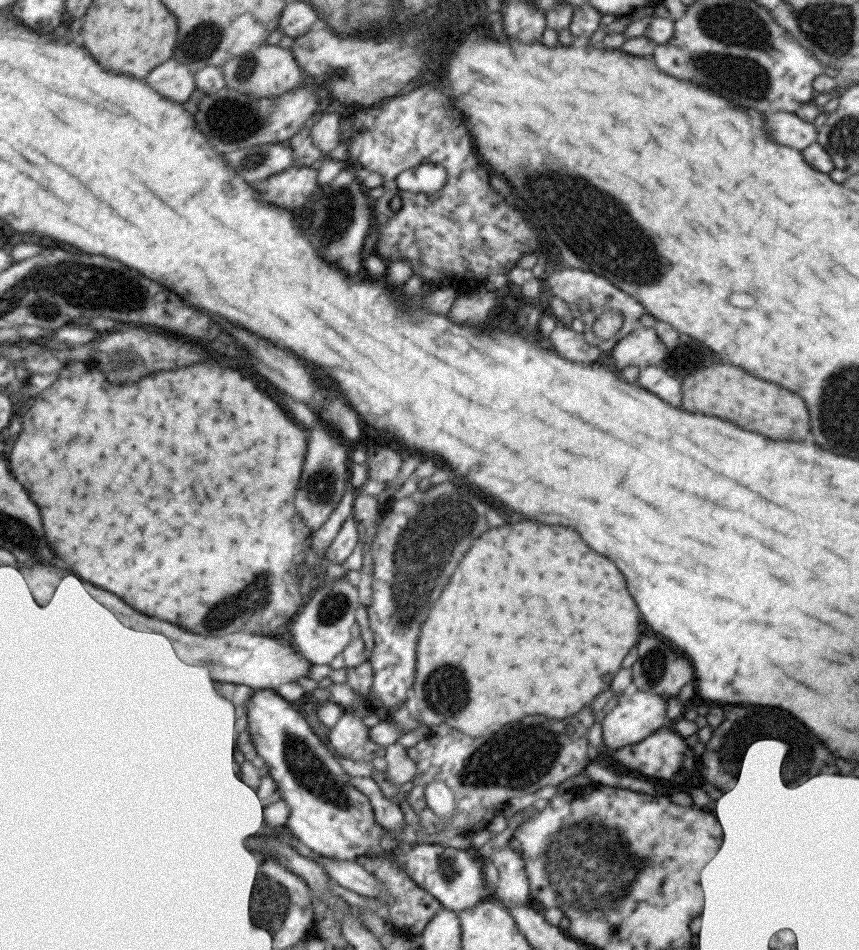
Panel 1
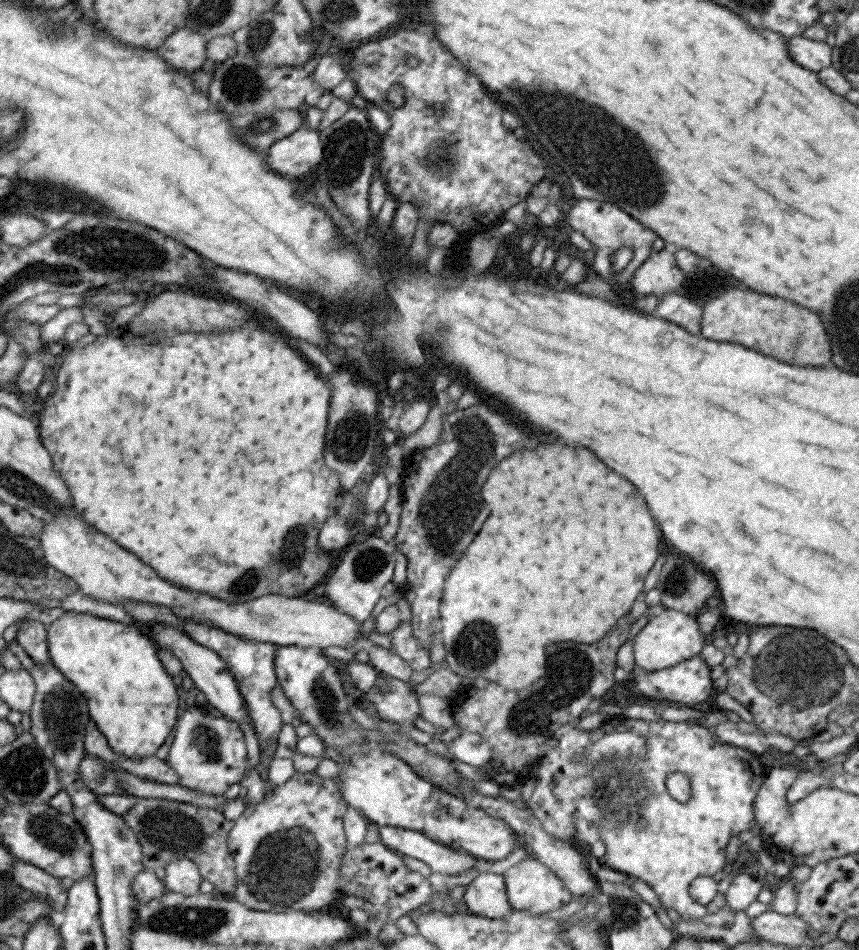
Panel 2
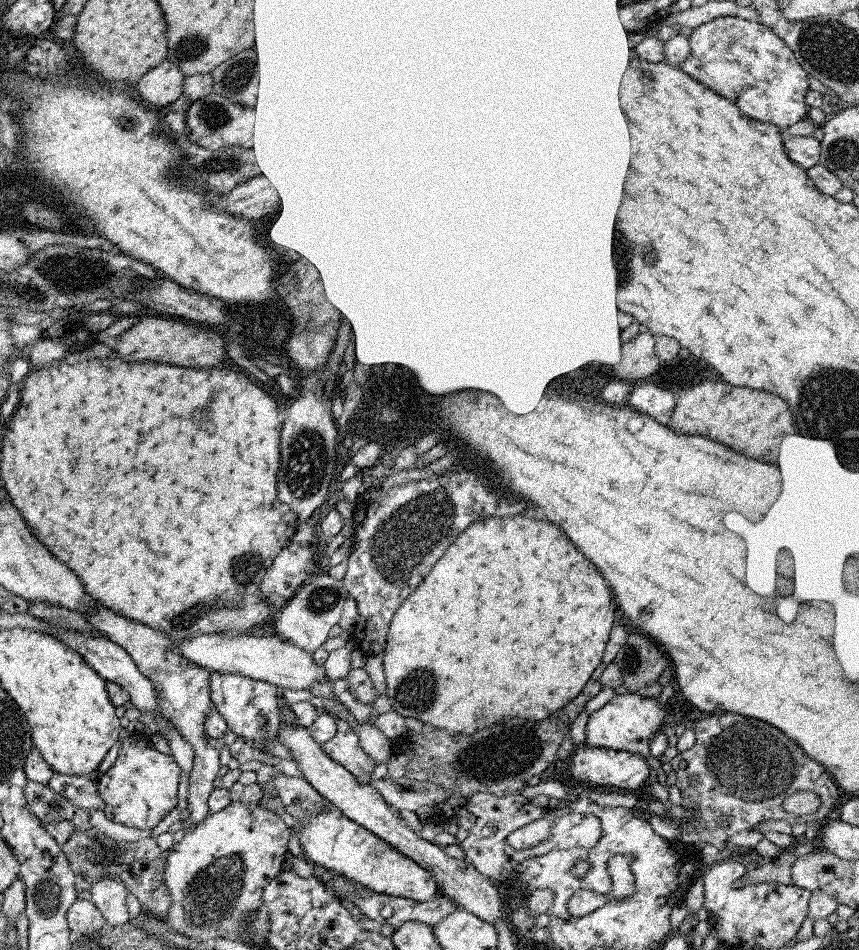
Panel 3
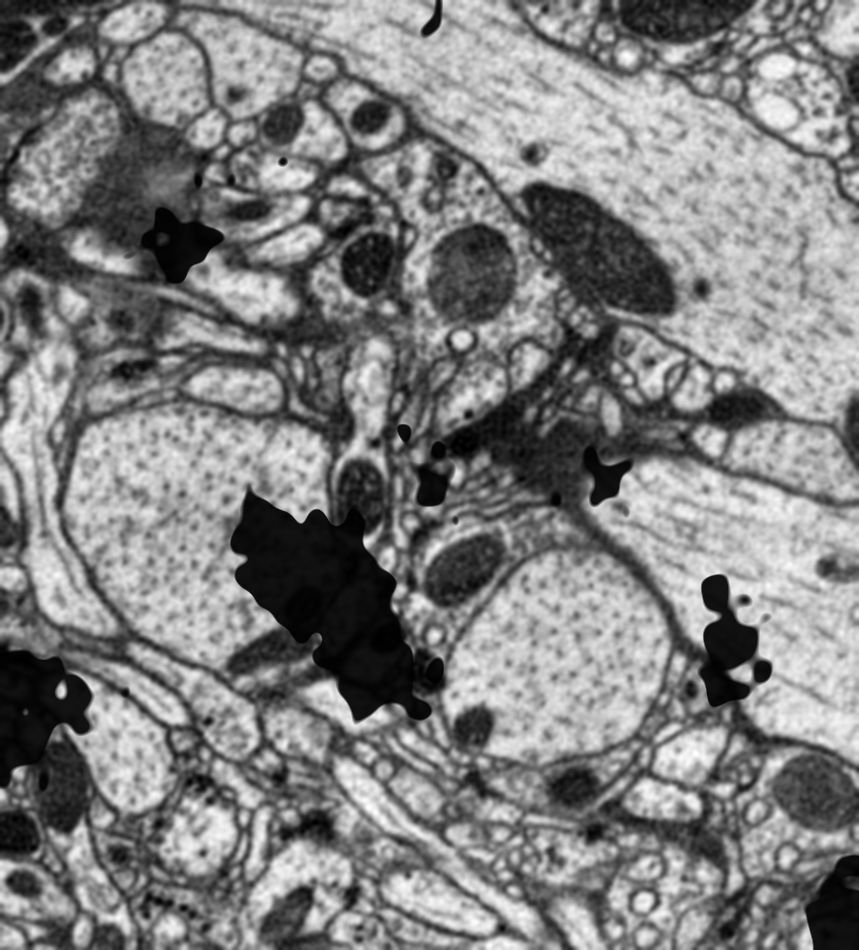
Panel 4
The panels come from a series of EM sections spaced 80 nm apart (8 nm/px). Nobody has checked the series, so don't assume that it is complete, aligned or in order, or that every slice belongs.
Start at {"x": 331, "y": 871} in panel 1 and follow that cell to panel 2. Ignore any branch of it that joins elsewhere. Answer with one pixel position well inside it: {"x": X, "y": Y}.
{"x": 407, "y": 843}

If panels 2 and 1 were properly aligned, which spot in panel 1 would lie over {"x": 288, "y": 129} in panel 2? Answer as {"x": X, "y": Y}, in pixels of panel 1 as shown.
{"x": 268, "y": 166}

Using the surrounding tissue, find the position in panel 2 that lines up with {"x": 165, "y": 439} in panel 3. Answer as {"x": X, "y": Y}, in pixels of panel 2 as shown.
{"x": 207, "y": 408}

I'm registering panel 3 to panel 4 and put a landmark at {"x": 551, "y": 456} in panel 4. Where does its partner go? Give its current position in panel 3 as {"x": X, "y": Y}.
{"x": 496, "y": 417}

